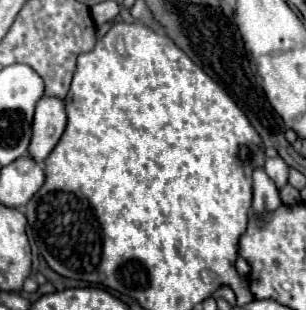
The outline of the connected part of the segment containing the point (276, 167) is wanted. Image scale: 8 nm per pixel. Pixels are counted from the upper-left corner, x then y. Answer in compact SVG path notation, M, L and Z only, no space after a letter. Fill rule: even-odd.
M279 156L277 158L267 158L265 172L275 182L277 188L283 188L287 184L287 164Z

